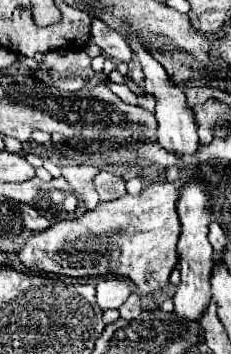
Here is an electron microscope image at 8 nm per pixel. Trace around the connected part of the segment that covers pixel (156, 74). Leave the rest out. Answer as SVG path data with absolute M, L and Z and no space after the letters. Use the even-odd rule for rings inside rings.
M128 35L128 45L134 51L134 55L138 57L142 71L144 71L144 89L146 93L154 95L156 99L156 119L158 119L158 143L162 147L166 147L168 151L180 155L186 163L188 169L198 169L198 161L194 159L196 149L198 149L198 133L196 133L196 121L194 121L194 113L192 109L186 105L186 93L182 87L178 85L170 85L170 77L166 73L166 69L148 53L148 49L144 49L144 45L140 43L138 35Z

